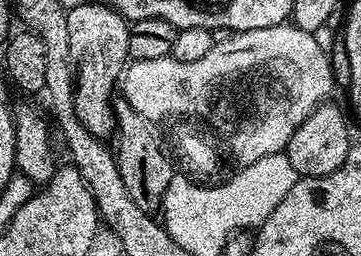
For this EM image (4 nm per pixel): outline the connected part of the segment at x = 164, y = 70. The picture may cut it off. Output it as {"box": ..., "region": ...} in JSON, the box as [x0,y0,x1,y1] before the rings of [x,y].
{"box":[119,23,333,165],"region":[[[292,23],[284,25],[276,25],[275,27],[263,27],[255,31],[243,31],[242,33],[233,33],[226,41],[218,40],[212,47],[211,51],[207,51],[207,55],[203,55],[203,59],[195,59],[195,63],[183,63],[179,59],[175,59],[172,55],[163,59],[143,59],[142,61],[130,60],[124,68],[124,74],[119,82],[120,92],[123,91],[124,100],[128,101],[133,110],[140,117],[159,118],[166,114],[167,111],[181,109],[181,112],[203,113],[204,107],[207,111],[211,111],[211,107],[215,109],[215,117],[211,117],[211,113],[207,113],[207,119],[215,125],[217,131],[221,131],[223,135],[227,135],[225,131],[241,131],[241,127],[223,127],[223,121],[217,115],[217,108],[221,105],[227,107],[227,103],[231,103],[231,111],[233,111],[233,103],[243,103],[247,107],[247,141],[245,141],[245,149],[241,147],[243,161],[241,165],[250,165],[259,159],[263,159],[272,153],[280,153],[289,146],[291,135],[295,135],[295,131],[301,126],[311,115],[311,111],[315,111],[317,106],[326,100],[325,97],[333,89],[333,69],[329,66],[329,57],[325,54],[325,49],[316,40],[314,34],[309,33],[306,29]]]}

